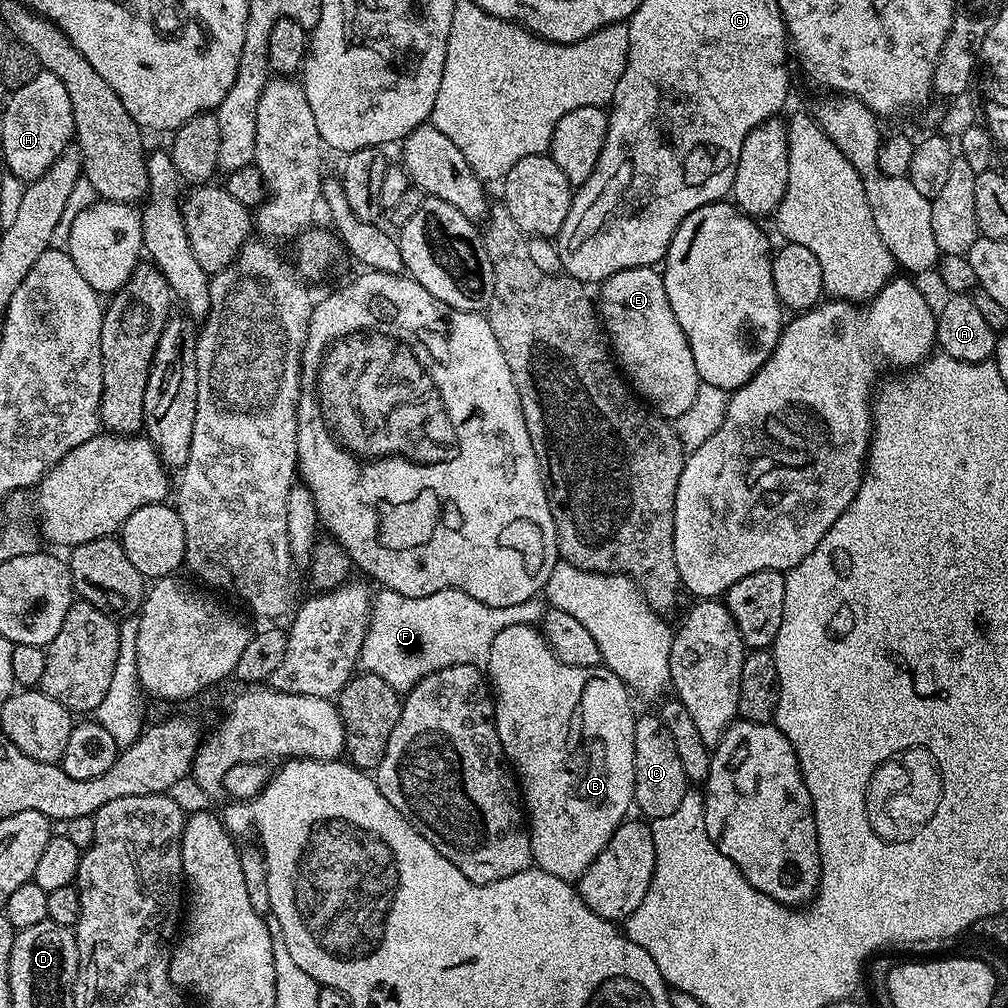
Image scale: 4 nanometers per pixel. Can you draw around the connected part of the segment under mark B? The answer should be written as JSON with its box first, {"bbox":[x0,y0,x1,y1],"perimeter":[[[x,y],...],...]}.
{"bbox":[486,624,636,882],"perimeter":[[[531,624],[506,626],[506,630],[502,630],[502,634],[498,634],[498,638],[494,638],[488,655],[486,676],[490,681],[491,691],[494,693],[496,729],[500,745],[504,751],[504,758],[508,761],[522,793],[522,804],[526,809],[528,837],[535,867],[540,868],[546,874],[554,874],[554,878],[562,878],[569,882],[579,881],[581,874],[590,866],[590,862],[594,862],[594,858],[598,858],[598,854],[602,854],[602,850],[606,846],[606,842],[610,842],[614,830],[618,830],[618,826],[624,823],[634,808],[634,726],[636,725],[636,716],[634,711],[632,712],[631,702],[628,701],[630,689],[618,678],[618,674],[614,674],[606,667],[583,668],[562,662],[544,641],[543,631]]]}

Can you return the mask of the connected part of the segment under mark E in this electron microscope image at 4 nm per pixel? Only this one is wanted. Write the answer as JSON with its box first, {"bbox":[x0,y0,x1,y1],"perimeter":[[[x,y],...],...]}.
{"bbox":[598,266,702,422],"perimeter":[[[652,266],[622,270],[603,281],[598,291],[598,315],[603,331],[631,387],[669,422],[686,414],[702,381],[698,366],[694,366],[694,354],[690,354],[690,342],[686,342],[678,318],[670,310],[663,275]]]}

